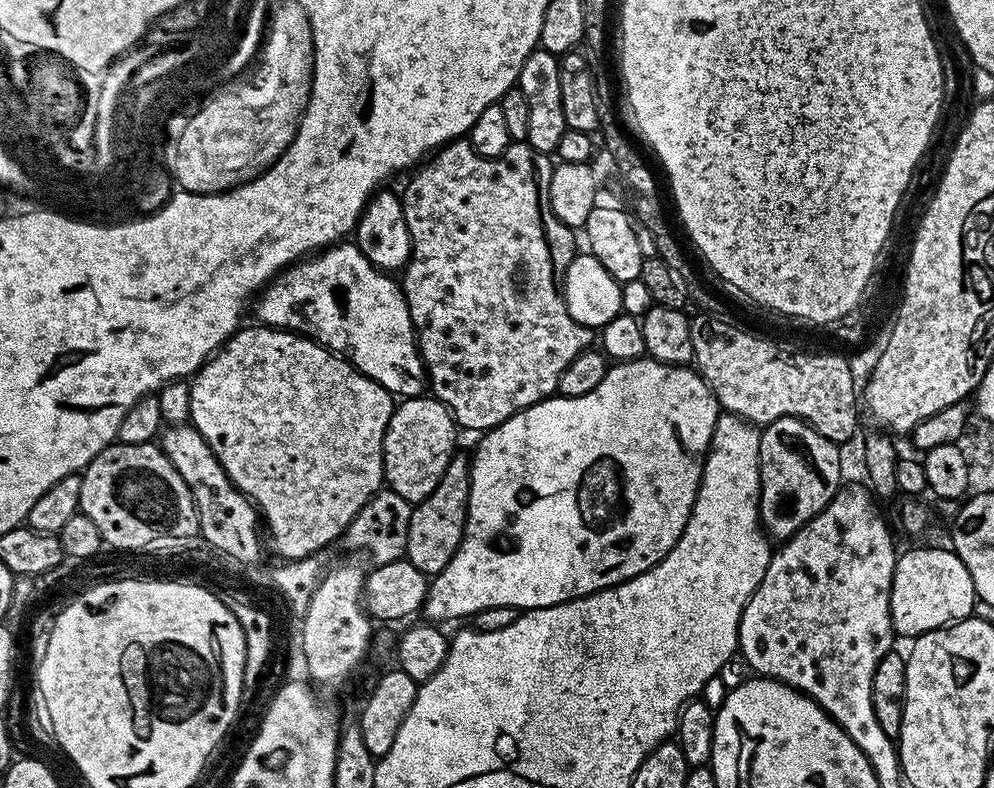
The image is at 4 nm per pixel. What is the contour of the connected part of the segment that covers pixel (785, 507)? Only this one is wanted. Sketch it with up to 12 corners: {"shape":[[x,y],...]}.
{"shape":[[761,431],[760,523],[790,539],[840,491],[837,444]]}

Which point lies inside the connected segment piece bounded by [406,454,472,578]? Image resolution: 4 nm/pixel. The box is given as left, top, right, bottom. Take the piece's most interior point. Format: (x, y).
(437, 524)

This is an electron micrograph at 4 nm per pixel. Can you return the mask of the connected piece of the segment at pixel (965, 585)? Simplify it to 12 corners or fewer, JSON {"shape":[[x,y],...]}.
{"shape":[[951,547],[897,555],[890,618],[915,638],[977,611]]}

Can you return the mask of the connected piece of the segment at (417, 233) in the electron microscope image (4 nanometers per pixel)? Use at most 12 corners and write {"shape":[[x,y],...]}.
{"shape":[[443,145],[404,192],[431,395],[483,434],[548,399],[570,318],[554,164]]}

